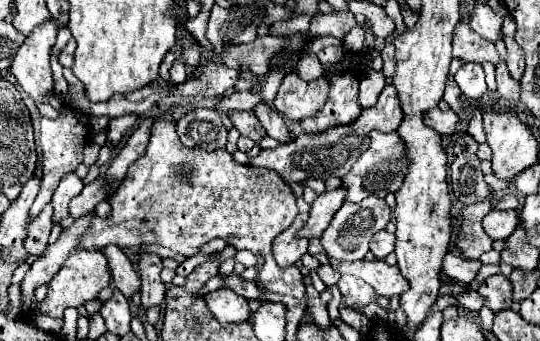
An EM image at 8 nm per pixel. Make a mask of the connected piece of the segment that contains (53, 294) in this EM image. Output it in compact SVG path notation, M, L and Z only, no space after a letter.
M74 250L68 260L62 264L58 274L48 284L46 298L38 304L36 312L48 314L52 318L62 318L64 310L68 306L82 306L88 300L94 300L102 288L110 284L110 272L108 272L108 260L100 250Z

